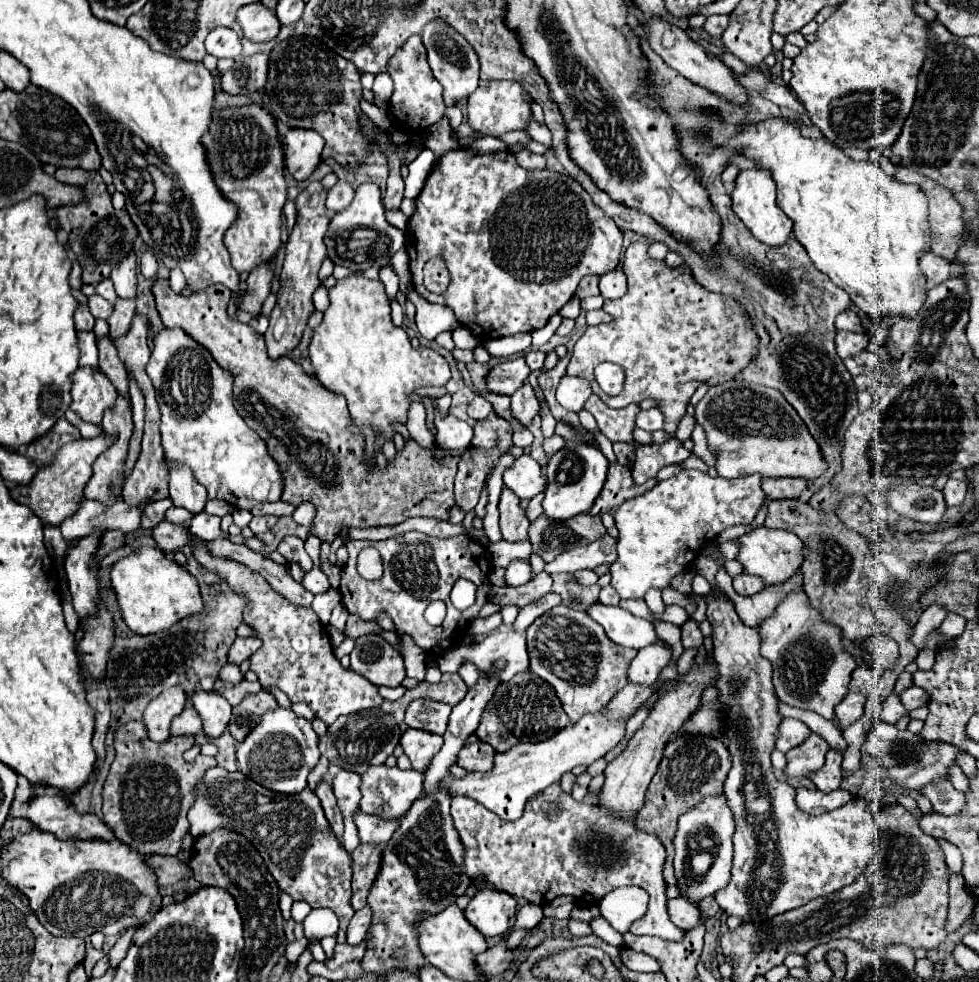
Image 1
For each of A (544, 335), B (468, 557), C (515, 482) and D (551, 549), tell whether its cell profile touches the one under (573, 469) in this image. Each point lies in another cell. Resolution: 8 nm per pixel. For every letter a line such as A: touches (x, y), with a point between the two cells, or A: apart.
A: apart
B: apart
C: touches (545, 479)
D: touches (564, 519)

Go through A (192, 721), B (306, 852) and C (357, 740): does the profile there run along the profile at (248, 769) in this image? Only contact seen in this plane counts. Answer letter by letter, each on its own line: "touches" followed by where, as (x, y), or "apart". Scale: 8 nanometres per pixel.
A: apart
B: touches (267, 787)
C: touches (317, 747)

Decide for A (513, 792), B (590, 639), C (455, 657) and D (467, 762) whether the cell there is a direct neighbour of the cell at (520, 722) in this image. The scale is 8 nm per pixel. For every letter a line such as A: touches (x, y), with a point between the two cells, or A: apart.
A: touches (534, 741)
B: touches (554, 691)
C: touches (514, 676)
D: touches (489, 743)

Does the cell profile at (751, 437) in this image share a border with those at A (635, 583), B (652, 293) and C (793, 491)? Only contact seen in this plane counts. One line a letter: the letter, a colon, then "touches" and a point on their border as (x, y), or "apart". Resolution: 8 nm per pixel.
A: touches (741, 477)
B: touches (725, 380)
C: touches (787, 477)

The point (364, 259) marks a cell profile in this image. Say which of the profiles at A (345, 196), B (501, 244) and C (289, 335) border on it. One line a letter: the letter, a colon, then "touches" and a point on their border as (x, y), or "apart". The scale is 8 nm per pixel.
A: touches (347, 205)
B: touches (406, 239)
C: touches (325, 235)

